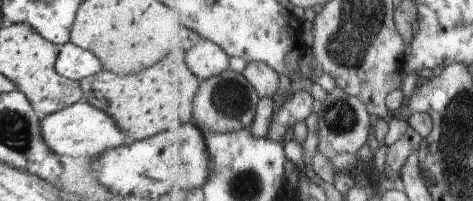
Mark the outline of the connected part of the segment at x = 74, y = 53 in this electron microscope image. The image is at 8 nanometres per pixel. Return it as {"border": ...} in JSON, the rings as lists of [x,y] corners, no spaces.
{"border":[[[70,41],[59,47],[55,71],[70,80],[78,82],[97,71],[101,71],[101,62],[94,53],[83,49]]]}

